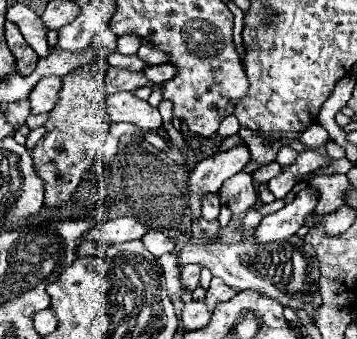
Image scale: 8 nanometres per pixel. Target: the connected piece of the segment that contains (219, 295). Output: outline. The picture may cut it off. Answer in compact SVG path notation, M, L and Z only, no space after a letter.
M217 277L211 281L211 287L207 289L207 297L205 297L205 305L209 311L215 309L217 303L221 301L229 301L231 299L231 287L225 285L223 281L217 281Z

